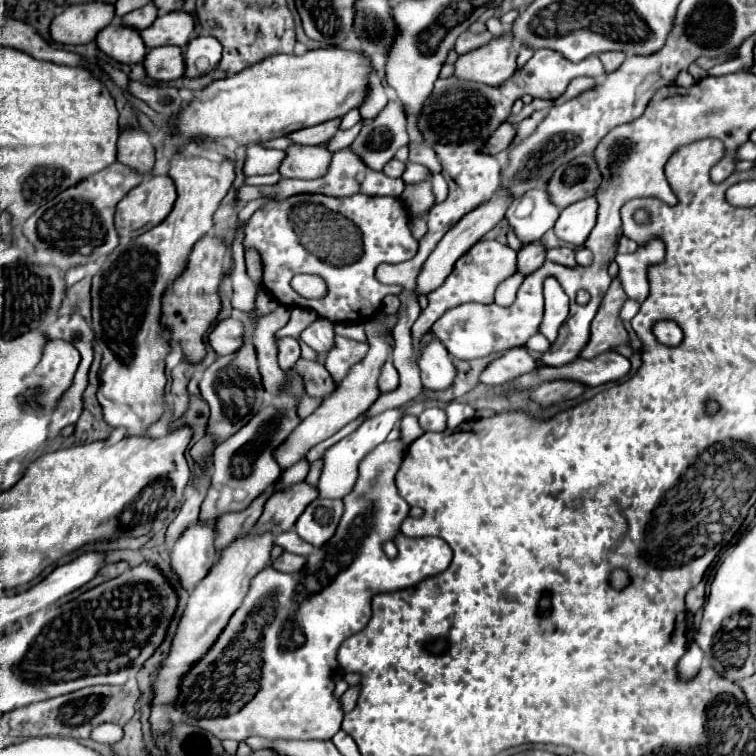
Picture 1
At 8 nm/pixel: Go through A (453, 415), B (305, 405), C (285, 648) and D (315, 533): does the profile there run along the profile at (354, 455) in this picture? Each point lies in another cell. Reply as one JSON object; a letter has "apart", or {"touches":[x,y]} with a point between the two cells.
{"A":"apart","B":"apart","C":{"touches":[358,468]},"D":{"touches":[329,498]}}

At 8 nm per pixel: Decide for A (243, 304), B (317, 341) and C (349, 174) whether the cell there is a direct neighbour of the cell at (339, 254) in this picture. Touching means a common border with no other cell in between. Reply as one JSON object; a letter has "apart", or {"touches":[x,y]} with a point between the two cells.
{"A":{"touches":[241,246]},"B":{"touches":[327,319]},"C":{"touches":[335,196]}}

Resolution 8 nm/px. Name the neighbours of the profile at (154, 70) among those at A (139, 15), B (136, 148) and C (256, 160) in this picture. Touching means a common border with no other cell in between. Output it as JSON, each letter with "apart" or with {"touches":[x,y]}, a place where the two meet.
{"A":"apart","B":"apart","C":"apart"}

